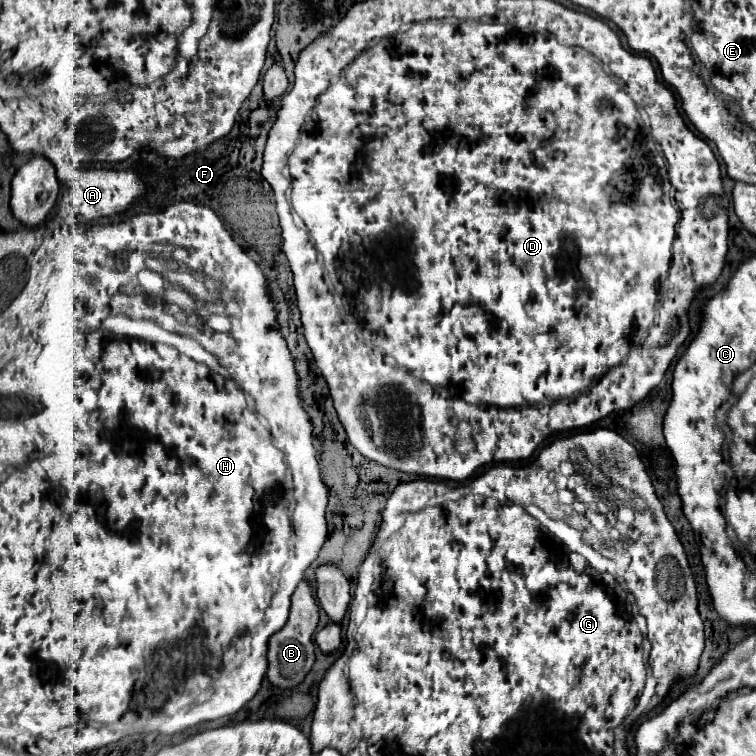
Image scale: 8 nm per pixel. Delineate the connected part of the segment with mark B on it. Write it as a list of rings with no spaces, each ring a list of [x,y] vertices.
[[[302,580],[292,596],[292,608],[288,622],[268,642],[268,680],[278,688],[298,686],[314,664],[314,634],[318,628],[318,604],[308,580]]]

